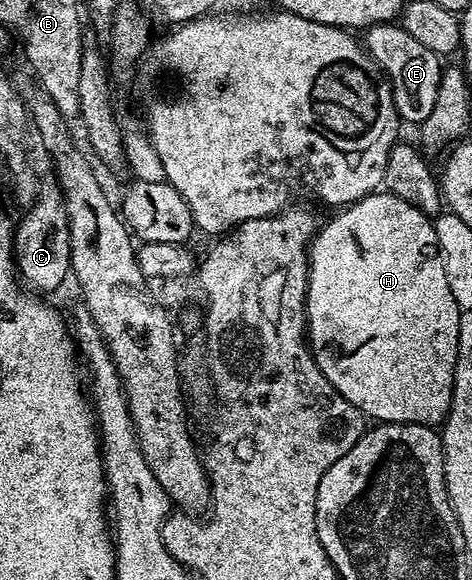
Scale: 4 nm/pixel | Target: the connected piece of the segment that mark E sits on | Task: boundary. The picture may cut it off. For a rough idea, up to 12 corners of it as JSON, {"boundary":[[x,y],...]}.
{"boundary":[[396,22],[364,32],[363,46],[393,90],[406,124],[427,121],[442,56]]}

